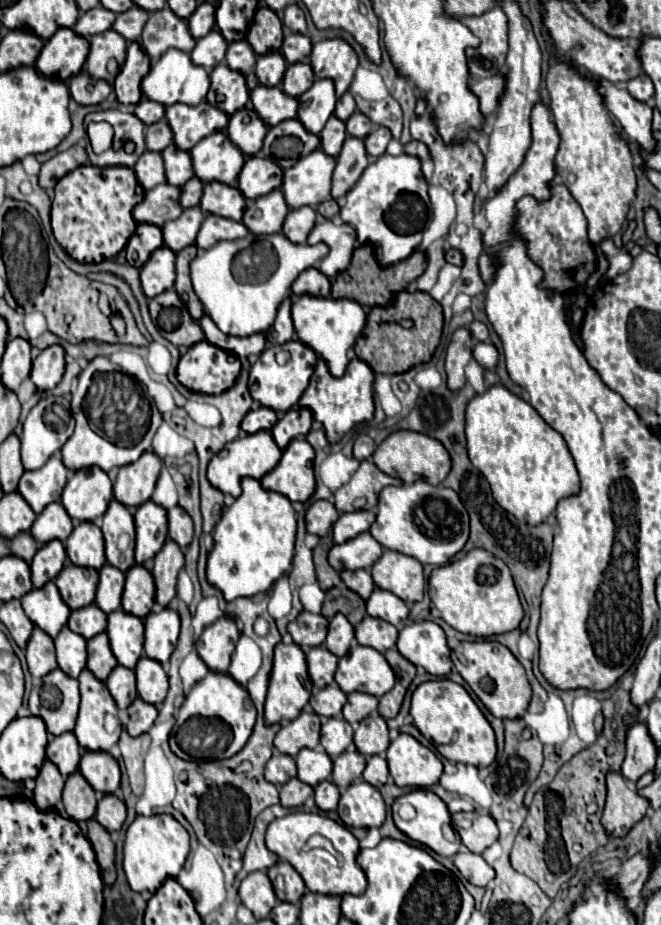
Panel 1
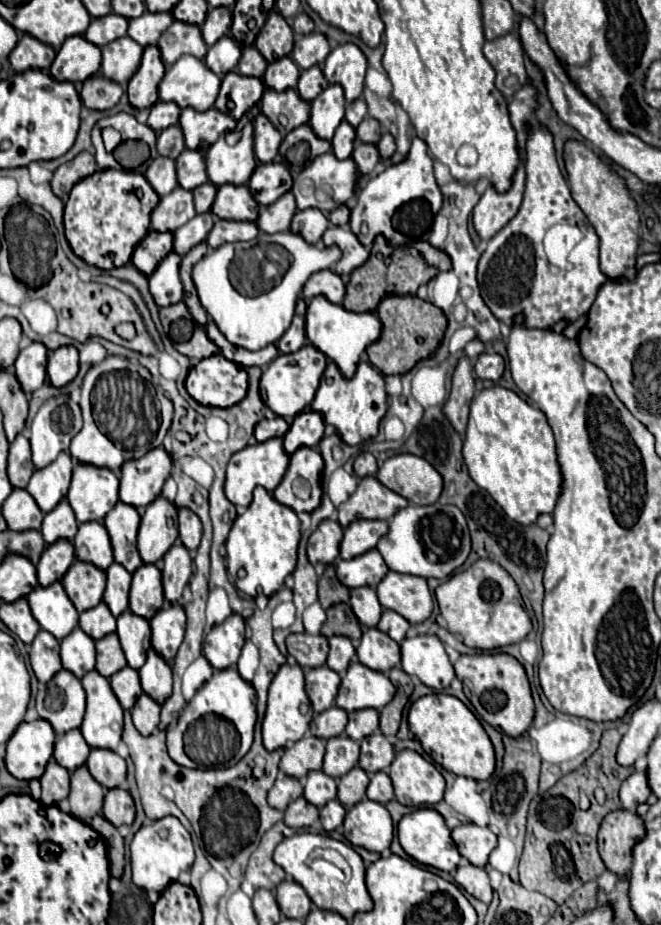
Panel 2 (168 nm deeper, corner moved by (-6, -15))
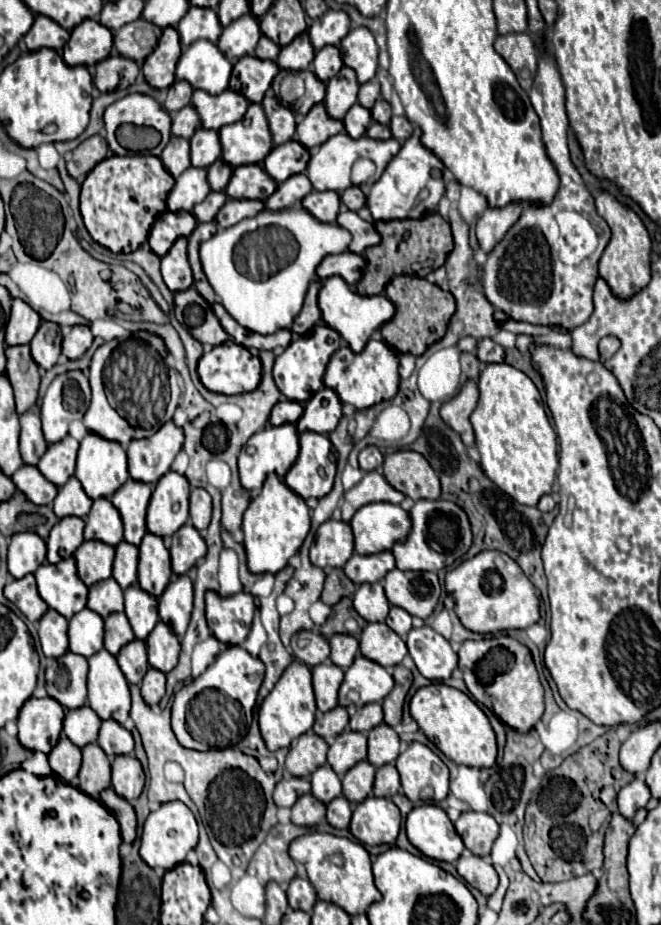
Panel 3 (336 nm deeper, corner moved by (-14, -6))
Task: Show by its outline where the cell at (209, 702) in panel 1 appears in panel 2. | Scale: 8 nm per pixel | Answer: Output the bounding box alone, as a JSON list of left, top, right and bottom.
[167,669,257,769]

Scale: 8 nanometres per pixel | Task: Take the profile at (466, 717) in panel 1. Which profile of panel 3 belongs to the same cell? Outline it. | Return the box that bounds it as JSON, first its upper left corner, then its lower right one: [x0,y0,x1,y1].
[409,684,497,768]

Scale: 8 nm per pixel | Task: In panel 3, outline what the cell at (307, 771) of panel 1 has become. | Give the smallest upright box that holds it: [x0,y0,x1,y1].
[311,764,341,804]

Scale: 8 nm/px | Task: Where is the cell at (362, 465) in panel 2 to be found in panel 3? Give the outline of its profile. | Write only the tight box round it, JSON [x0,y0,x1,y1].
[359,446,383,472]

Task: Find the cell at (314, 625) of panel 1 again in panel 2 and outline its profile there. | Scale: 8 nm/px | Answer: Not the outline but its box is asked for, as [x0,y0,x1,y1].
[287,633,329,667]

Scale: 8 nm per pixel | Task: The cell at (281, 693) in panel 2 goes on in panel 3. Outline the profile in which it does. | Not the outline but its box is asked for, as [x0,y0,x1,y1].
[257,660,317,752]

